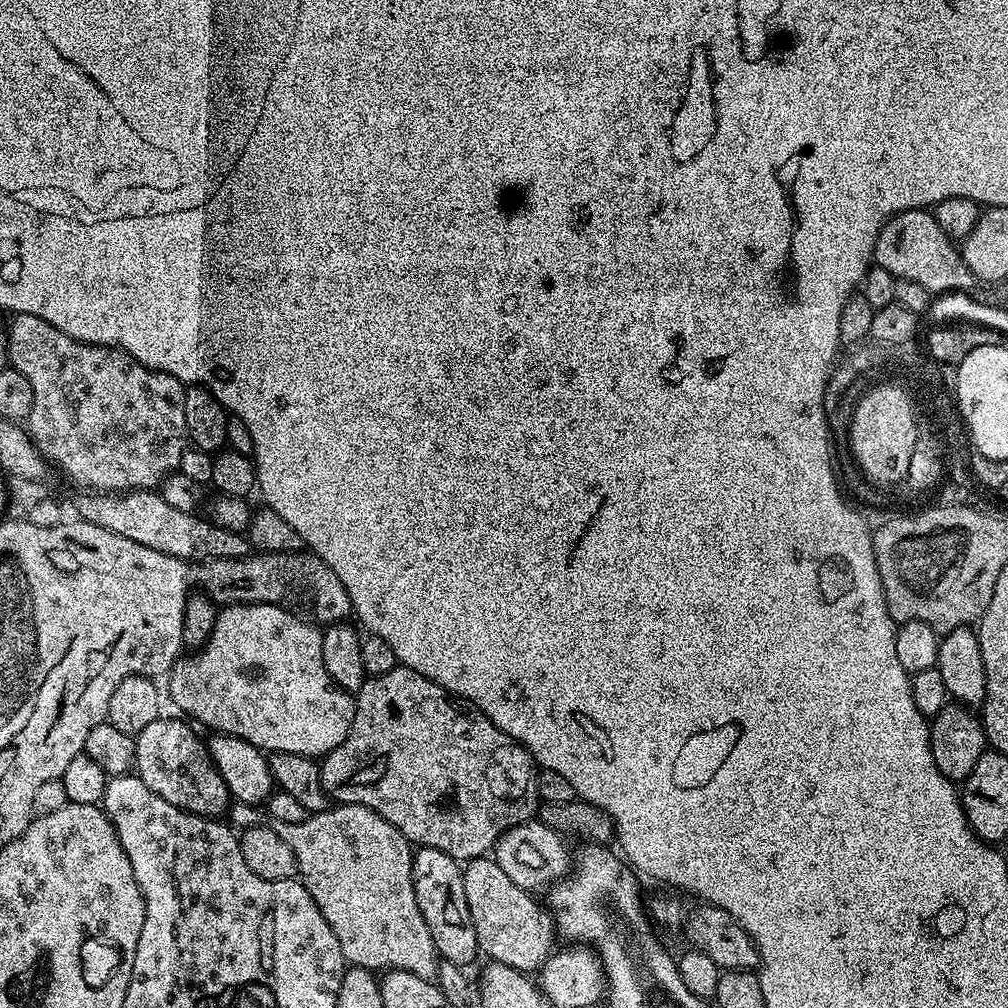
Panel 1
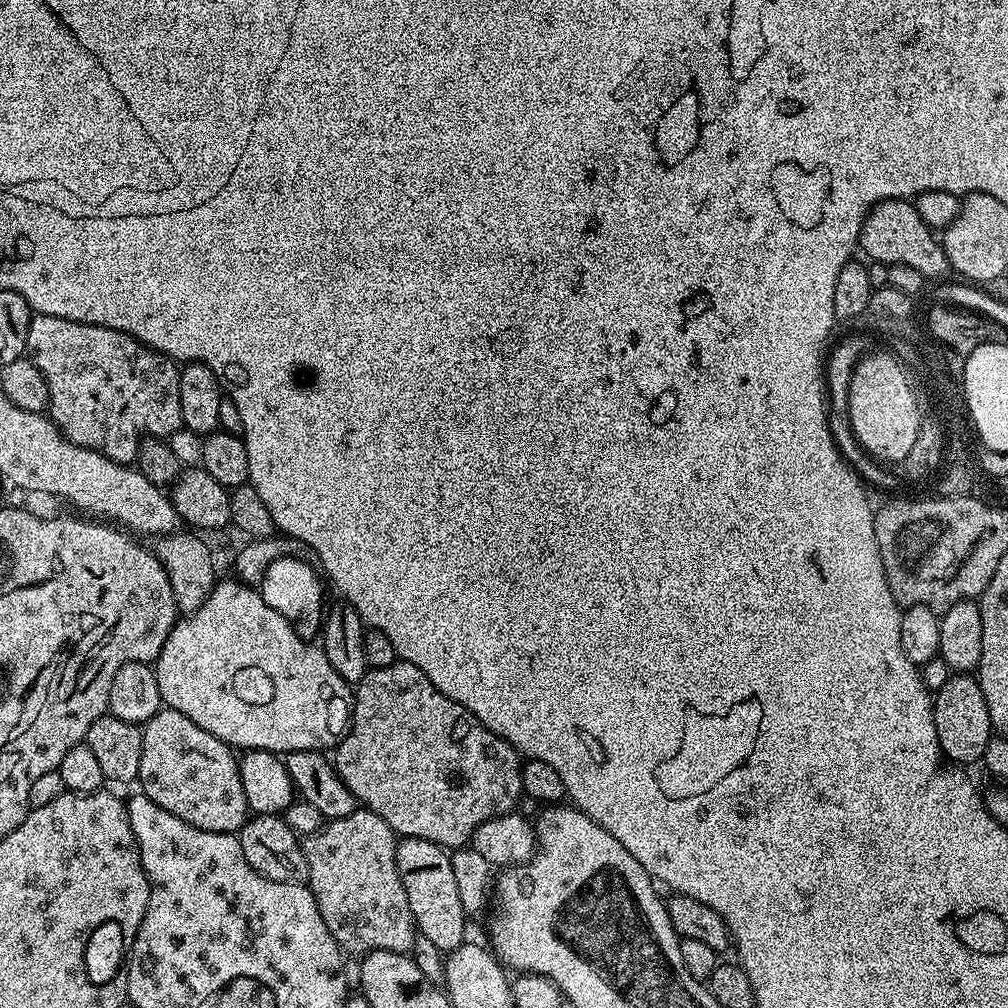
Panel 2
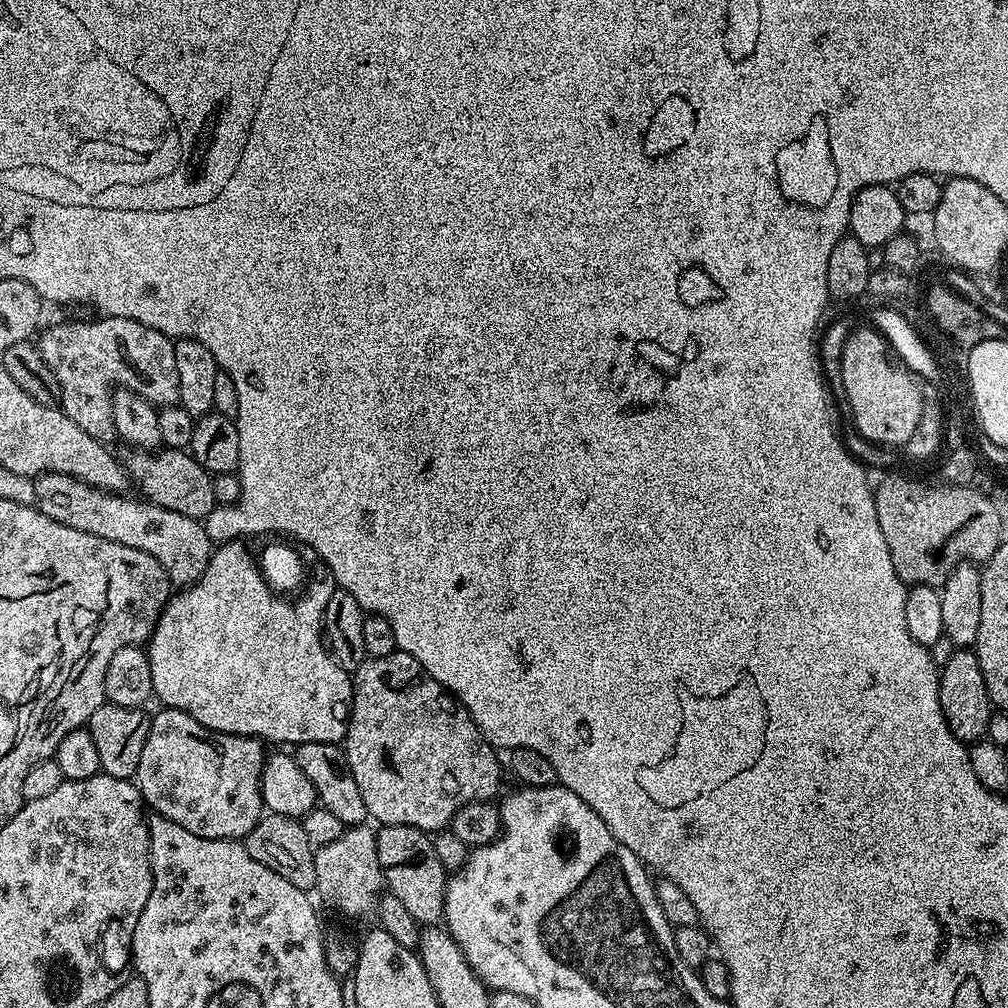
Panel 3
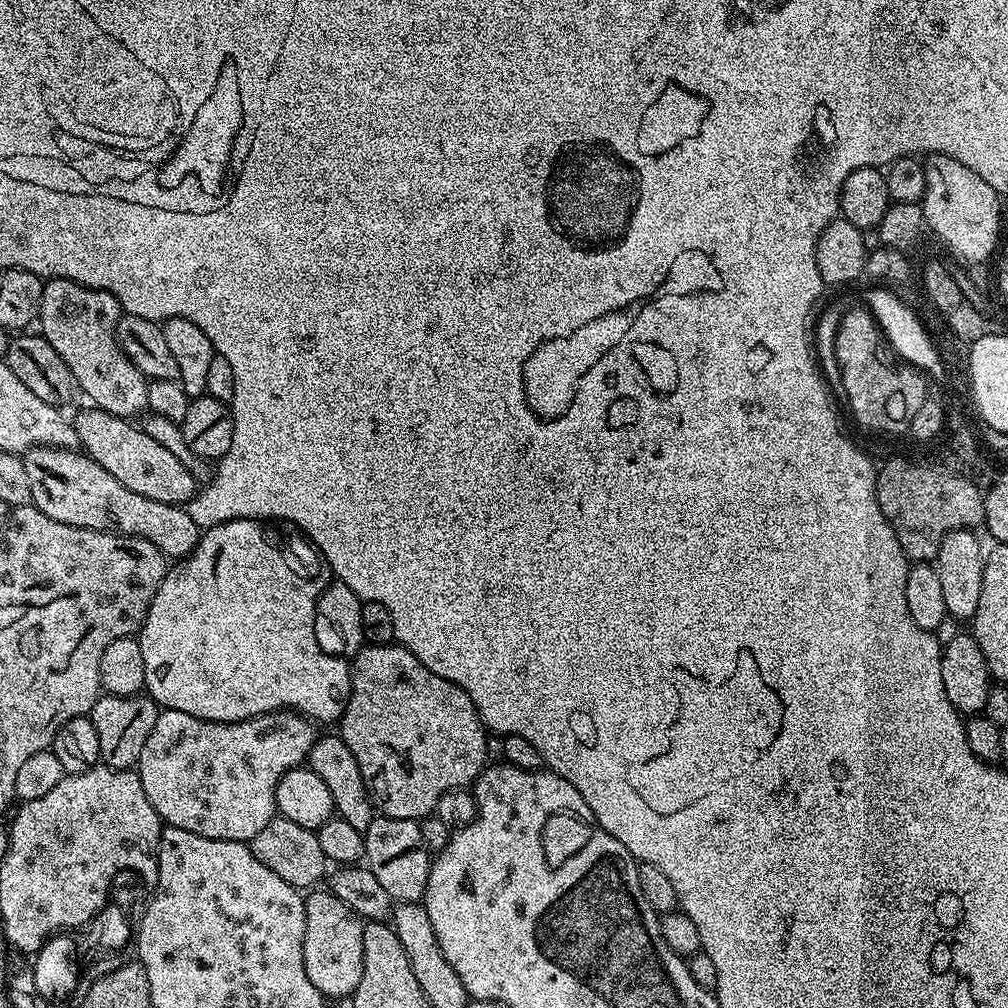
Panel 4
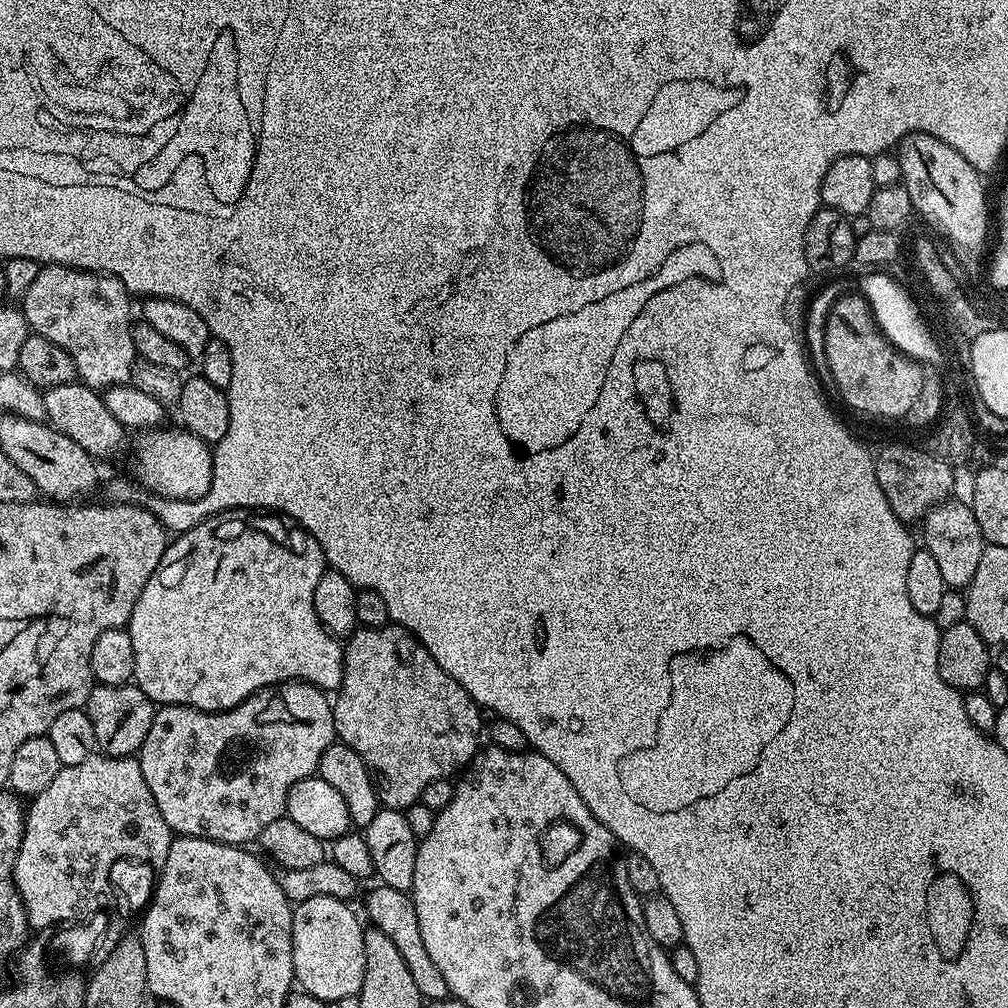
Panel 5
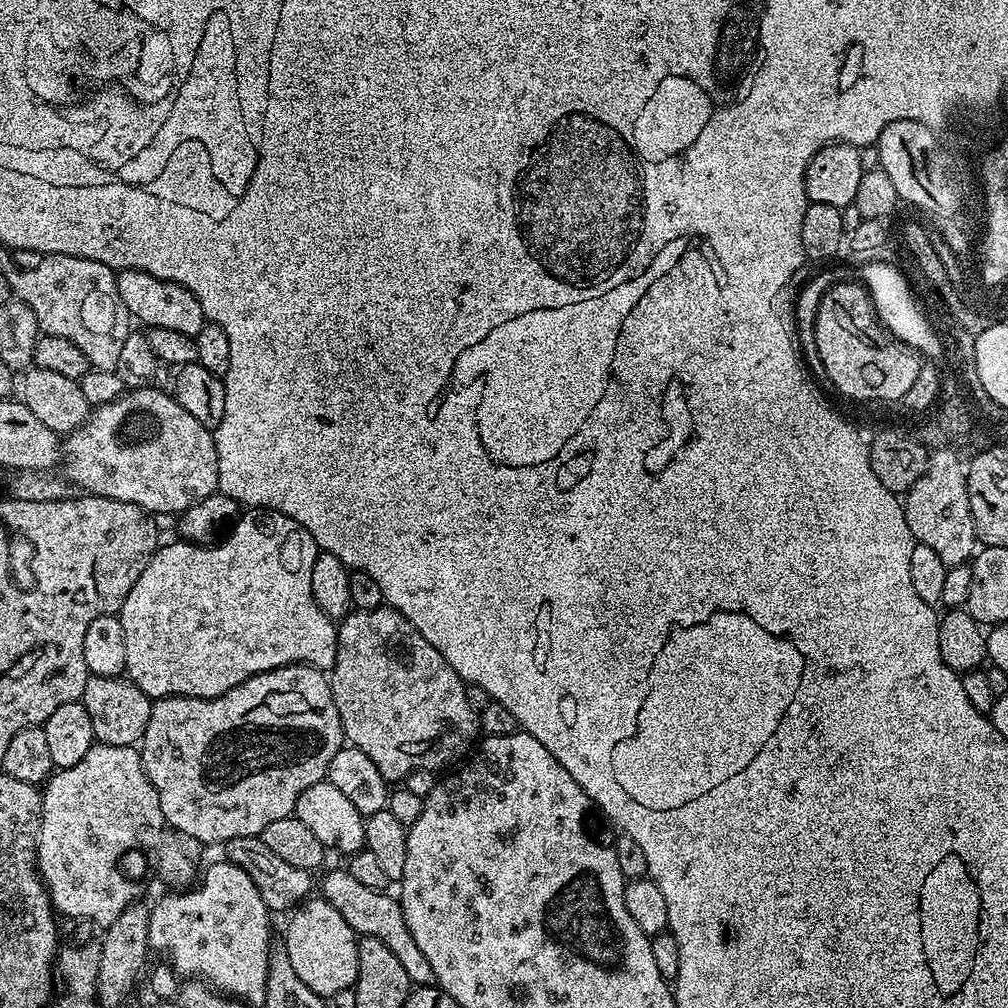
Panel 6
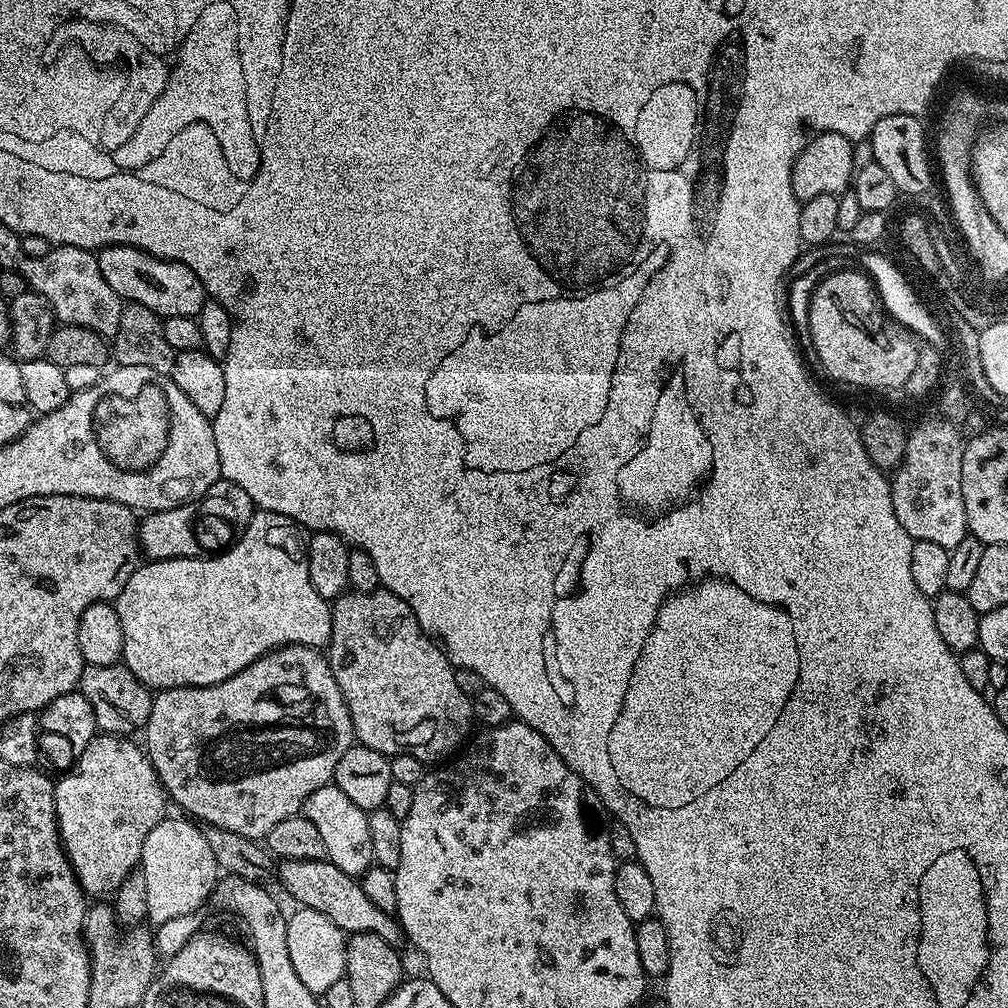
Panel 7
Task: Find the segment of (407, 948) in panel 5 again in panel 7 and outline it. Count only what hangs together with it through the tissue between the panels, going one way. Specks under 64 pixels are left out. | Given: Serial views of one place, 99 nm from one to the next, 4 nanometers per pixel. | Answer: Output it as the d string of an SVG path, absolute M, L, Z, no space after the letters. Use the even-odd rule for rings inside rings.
M284 860L280 868L280 884L297 900L296 904L316 910L328 916L334 926L345 934L354 932L369 932L378 934L386 943L393 946L399 945L402 940L400 921L391 912L378 910L366 893L362 891L359 879L350 874L342 874L338 866L329 860Z

